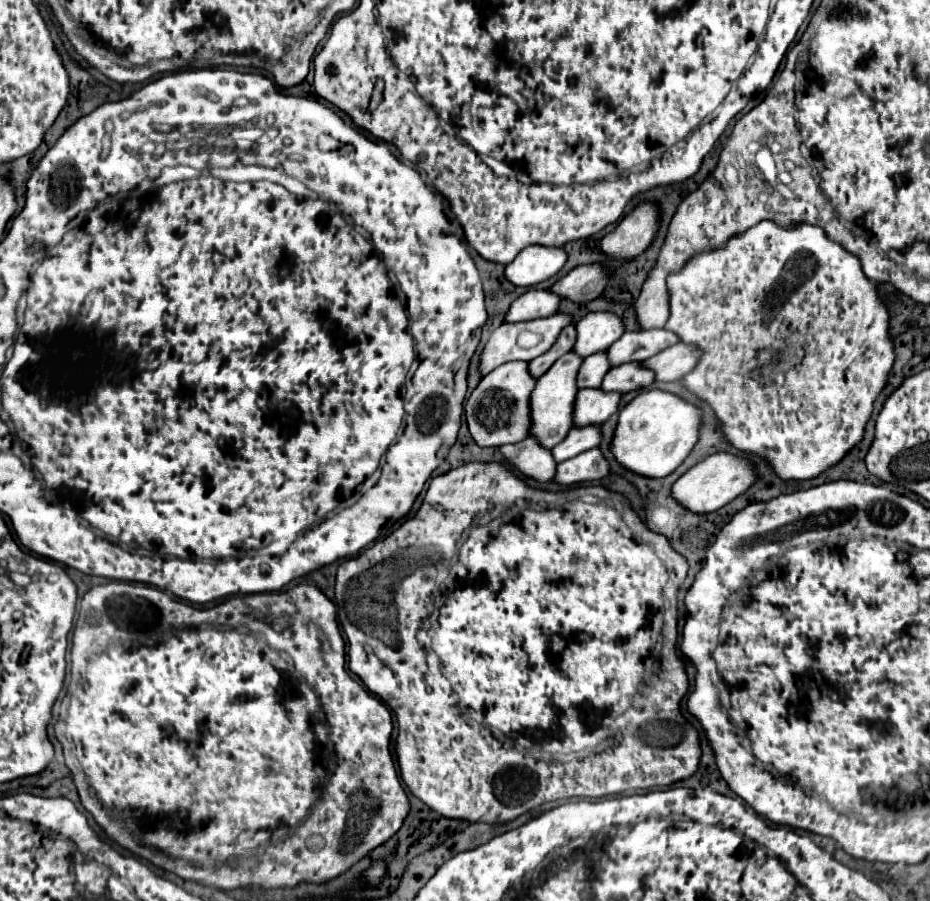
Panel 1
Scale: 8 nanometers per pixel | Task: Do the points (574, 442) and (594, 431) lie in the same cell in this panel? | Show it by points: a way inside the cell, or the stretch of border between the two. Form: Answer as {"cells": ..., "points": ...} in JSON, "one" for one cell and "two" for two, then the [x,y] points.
{"cells":"one","points":[[573,439]]}

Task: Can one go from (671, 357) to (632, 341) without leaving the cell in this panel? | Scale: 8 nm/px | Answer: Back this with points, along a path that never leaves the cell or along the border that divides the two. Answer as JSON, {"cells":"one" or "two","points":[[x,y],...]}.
{"cells":"two","points":[[641,363],[644,360],[647,360],[648,358],[655,356],[656,354],[658,354],[658,352],[663,352],[666,348],[672,347],[679,341]]}

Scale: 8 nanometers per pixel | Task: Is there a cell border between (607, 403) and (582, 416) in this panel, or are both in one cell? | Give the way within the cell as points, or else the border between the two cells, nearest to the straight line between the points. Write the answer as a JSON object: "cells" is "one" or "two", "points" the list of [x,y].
{"cells":"one","points":[[595,408]]}

